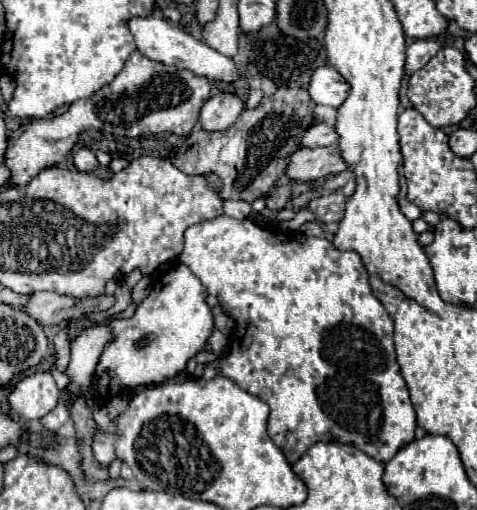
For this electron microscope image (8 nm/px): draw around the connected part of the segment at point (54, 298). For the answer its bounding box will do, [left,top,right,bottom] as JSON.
[24,291,114,325]

